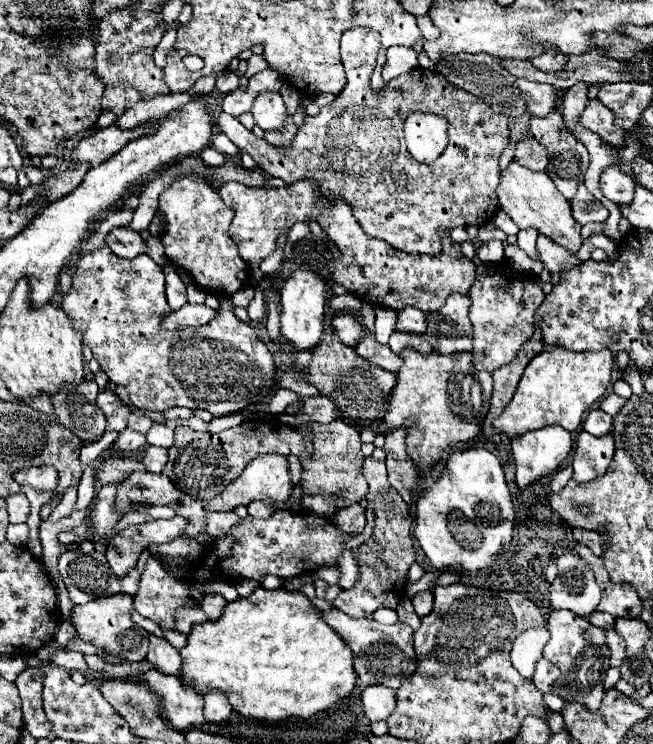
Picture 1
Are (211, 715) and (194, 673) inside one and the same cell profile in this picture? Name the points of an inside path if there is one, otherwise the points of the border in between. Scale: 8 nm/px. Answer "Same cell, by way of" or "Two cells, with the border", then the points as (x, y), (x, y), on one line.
Two cells, with the border (203, 695), (213, 691), (223, 692), (223, 695), (226, 695), (227, 699), (230, 701), (234, 714)

